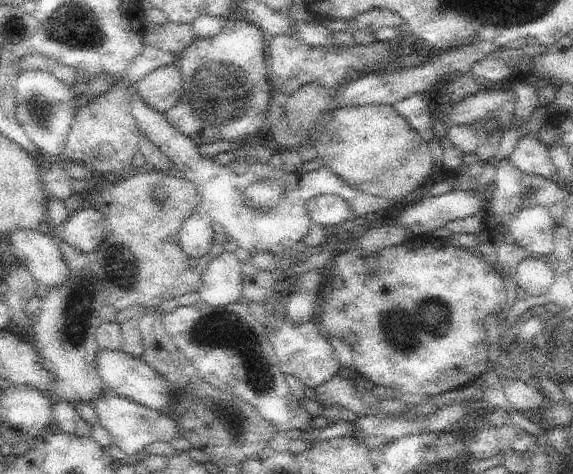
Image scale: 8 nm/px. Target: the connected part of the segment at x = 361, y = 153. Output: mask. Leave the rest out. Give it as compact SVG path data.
M350 105L336 110L329 123L323 127L323 133L316 142L317 156L328 165L335 175L346 184L373 197L384 197L394 202L404 202L419 186L432 181L434 161L427 140L392 105Z

